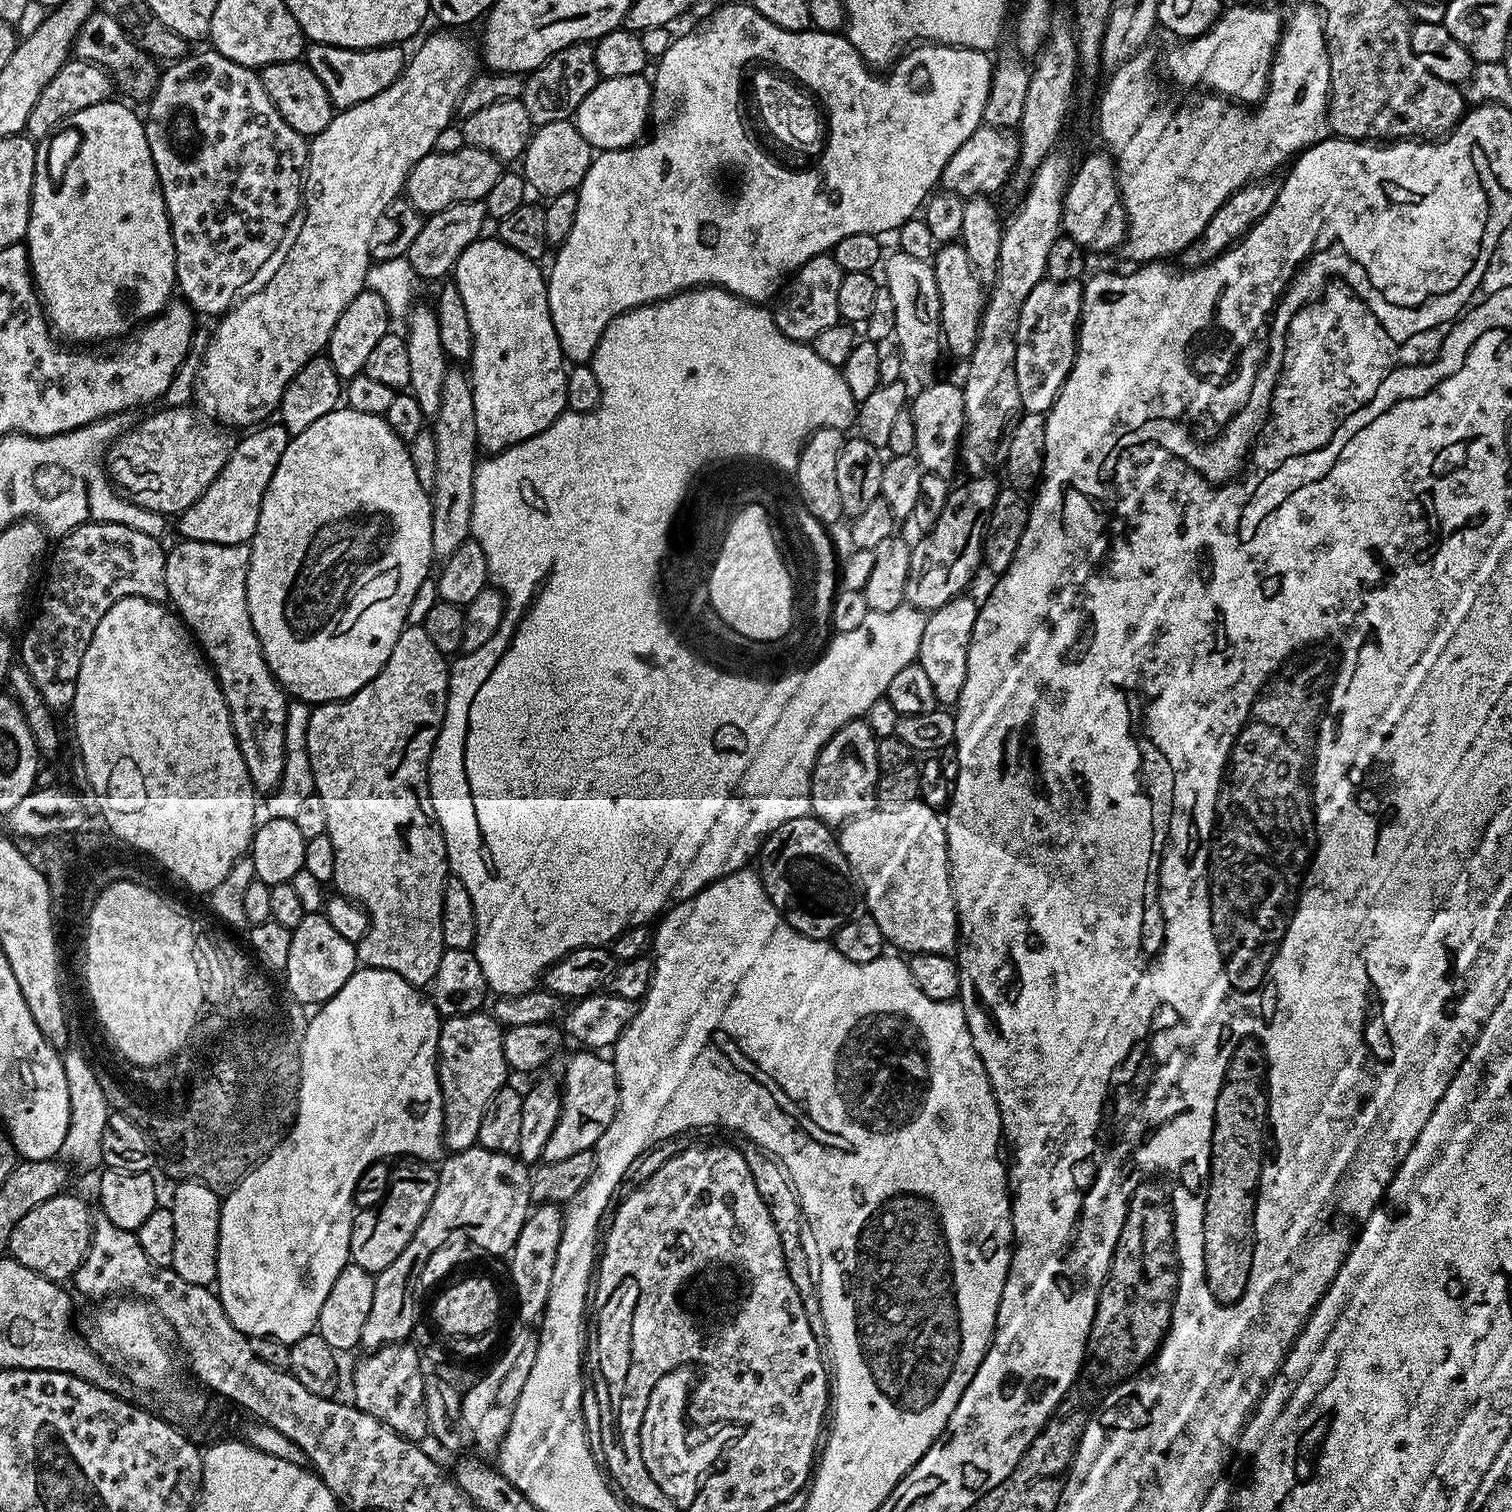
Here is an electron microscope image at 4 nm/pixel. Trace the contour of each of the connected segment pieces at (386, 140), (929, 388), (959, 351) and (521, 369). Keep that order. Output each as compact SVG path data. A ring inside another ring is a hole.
M440 31L444 32L440 32L437 36L432 36L429 40L421 42L420 49L413 56L411 53L410 59L405 63L404 71L400 73L399 78L390 86L386 86L386 90L382 90L382 94L374 94L374 98L366 98L366 102L358 102L349 108L339 109L333 115L330 126L326 126L326 130L322 130L322 134L311 137L308 145L308 167L304 170L304 191L302 193L302 204L306 209L303 213L303 216L305 215L304 225L297 230L296 237L292 240L292 245L290 245L291 240L287 245L287 248L289 247L288 257L277 266L276 273L257 292L249 291L243 298L237 299L236 303L215 321L216 329L213 330L212 337L210 335L207 337L202 349L200 368L196 372L194 404L207 419L215 422L217 425L227 426L232 430L237 430L236 428L248 430L253 426L263 425L269 419L267 416L271 412L273 415L279 409L282 394L286 390L286 386L294 378L296 371L307 360L312 360L327 349L328 339L334 330L334 322L338 322L342 310L346 310L346 306L350 306L350 302L356 295L365 291L366 285L364 279L370 267L370 234L374 234L374 226L378 226L378 218L382 218L386 206L390 206L390 202L397 199L405 191L408 175L412 173L412 167L423 156L427 156L429 152L435 149L438 134L442 134L442 130L446 130L453 123L456 116L456 104L460 101L460 95L468 89L469 84L472 83L473 76L477 75L478 72L477 49L473 45L472 49L462 37L455 36L452 33L455 31Z
M928 384L910 400L910 411L914 422L914 455L919 458L925 472L939 476L955 477L958 472L960 438L964 434L964 390L956 384Z
M953 242L937 247L934 257L936 282L940 295L940 330L944 347L956 356L971 356L980 333L980 316L984 313L986 288L972 268L963 244ZM984 287L984 288L983 288Z
M481 238L466 246L454 269L454 283L458 286L458 294L462 294L472 331L470 379L474 394L474 422L478 422L480 448L488 454L504 452L546 431L568 407L566 382L569 369L550 318L548 282L540 267L537 261L518 254L518 250L510 250L510 246L498 238Z

